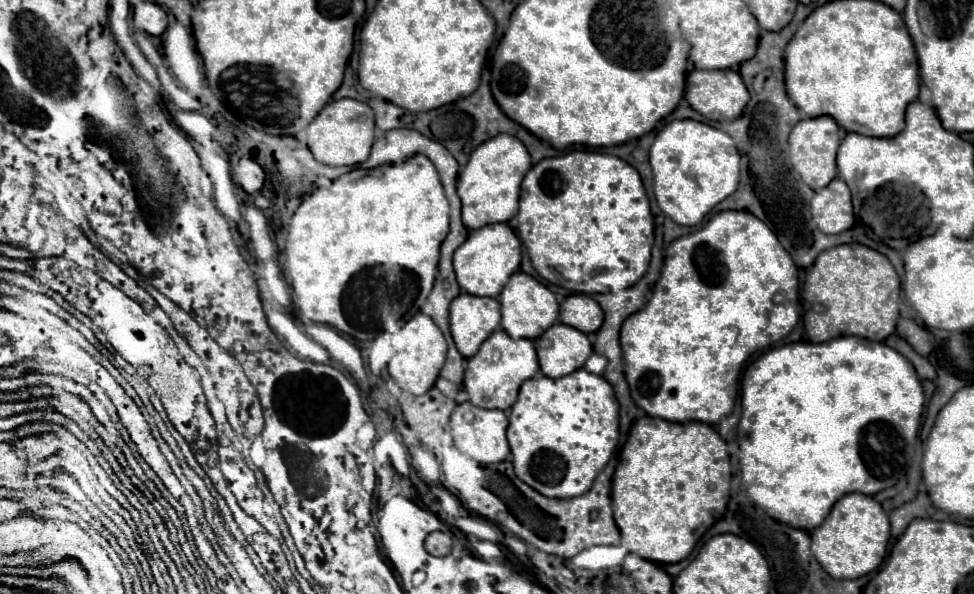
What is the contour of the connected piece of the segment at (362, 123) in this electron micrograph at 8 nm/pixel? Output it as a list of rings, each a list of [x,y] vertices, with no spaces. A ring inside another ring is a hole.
[[[352,98],[328,102],[308,126],[308,148],[314,154],[314,158],[326,166],[354,166],[366,162],[370,156],[372,142],[374,142],[374,112],[368,104]]]

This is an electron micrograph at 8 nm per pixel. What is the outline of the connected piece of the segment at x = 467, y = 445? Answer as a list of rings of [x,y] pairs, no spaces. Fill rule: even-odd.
[[[470,402],[458,404],[450,416],[450,430],[456,448],[468,458],[482,464],[496,464],[508,460],[510,446],[506,440],[506,428],[508,428],[508,418],[502,410],[484,410],[472,406]]]

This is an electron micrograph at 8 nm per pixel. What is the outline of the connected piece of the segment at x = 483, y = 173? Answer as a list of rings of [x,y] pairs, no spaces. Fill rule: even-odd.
[[[498,134],[496,138],[482,142],[470,154],[470,160],[458,178],[458,196],[462,200],[464,226],[470,230],[478,230],[486,224],[508,222],[518,212],[520,184],[530,166],[530,154],[518,138],[510,134]]]

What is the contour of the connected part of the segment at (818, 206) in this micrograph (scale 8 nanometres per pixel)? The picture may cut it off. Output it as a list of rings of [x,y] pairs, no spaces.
[[[834,178],[826,188],[818,190],[810,202],[810,214],[814,218],[814,222],[818,224],[818,228],[824,234],[840,234],[848,228],[852,228],[854,224],[854,212],[852,212],[852,200],[850,200],[850,188],[846,186],[844,180]]]

